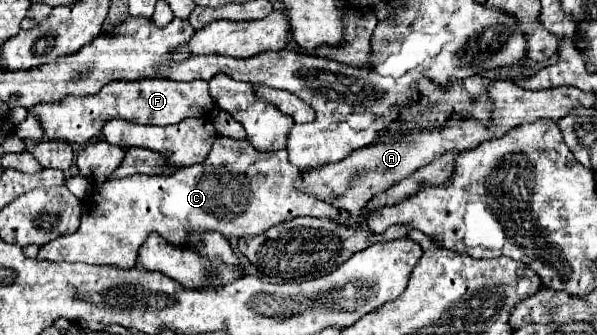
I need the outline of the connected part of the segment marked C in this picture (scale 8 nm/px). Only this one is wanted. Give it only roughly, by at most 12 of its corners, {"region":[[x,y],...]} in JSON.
{"region":[[218,136],[172,176],[108,180],[38,260],[132,268],[156,232],[346,220],[286,150]]}

